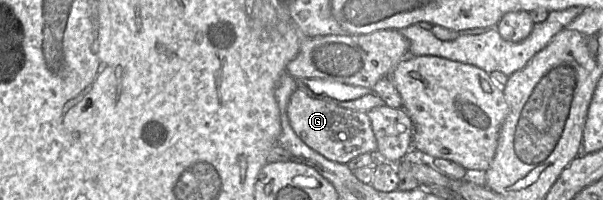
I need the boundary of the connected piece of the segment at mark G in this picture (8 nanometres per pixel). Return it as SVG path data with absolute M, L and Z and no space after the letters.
M296 89L290 97L287 116L295 134L308 147L328 160L346 165L360 154L369 153L375 156L377 152L377 141L370 119L363 111L355 111L315 99L304 91Z

